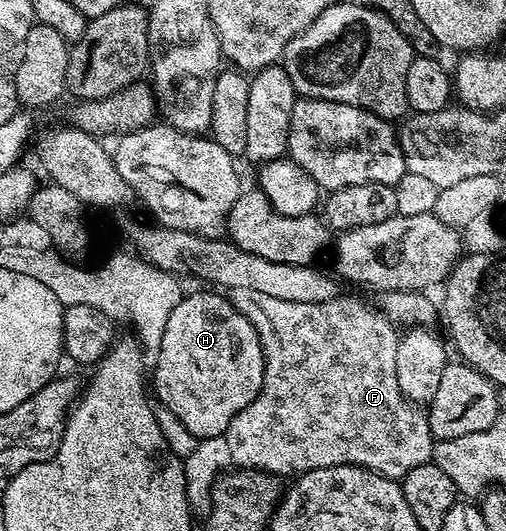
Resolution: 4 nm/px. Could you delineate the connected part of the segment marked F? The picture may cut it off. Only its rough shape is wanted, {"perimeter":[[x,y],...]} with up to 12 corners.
{"perimeter":[[235,289],[265,358],[234,468],[432,460],[380,306]]}

